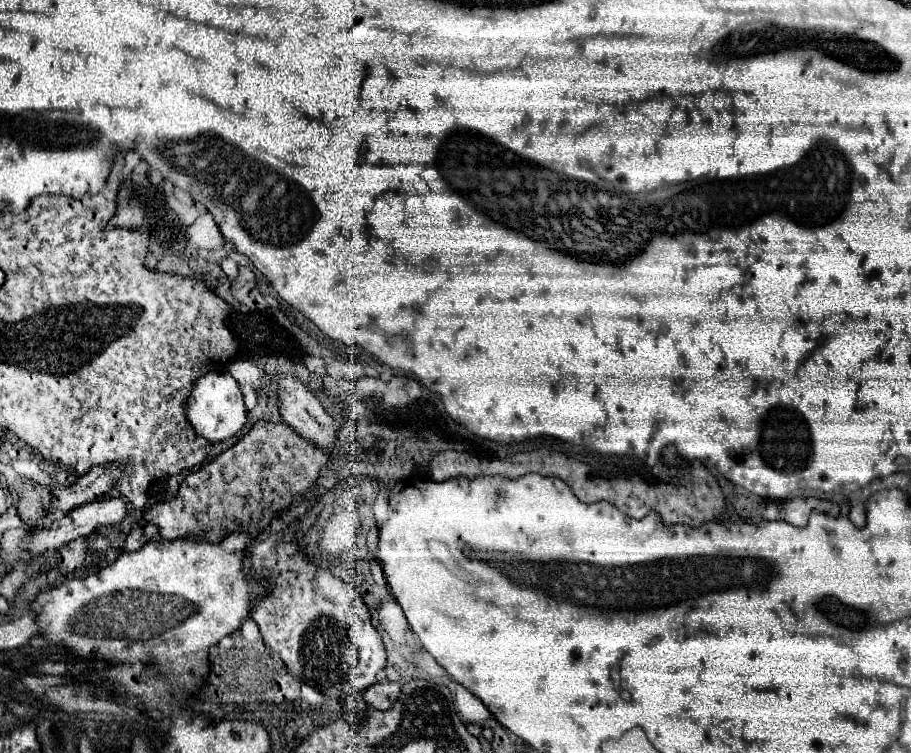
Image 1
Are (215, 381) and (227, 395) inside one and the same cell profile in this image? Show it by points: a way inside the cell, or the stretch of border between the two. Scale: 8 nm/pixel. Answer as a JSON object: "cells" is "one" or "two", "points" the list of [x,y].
{"cells":"one","points":[[220,388]]}

